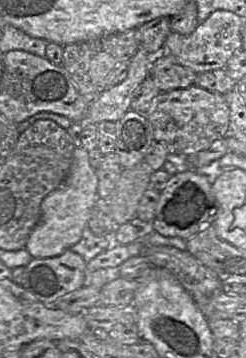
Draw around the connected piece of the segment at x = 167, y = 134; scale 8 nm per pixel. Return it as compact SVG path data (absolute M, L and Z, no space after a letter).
M196 85L161 92L150 113L142 115L151 124L154 140L164 144L168 150L163 169L171 175L189 169L185 164L186 157L207 149L216 139L225 138L229 126L229 106L224 95Z

